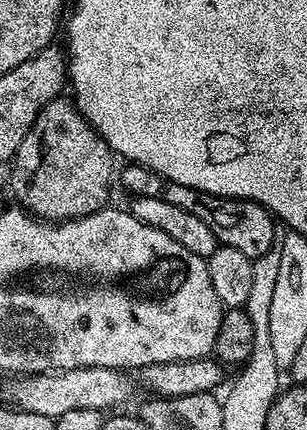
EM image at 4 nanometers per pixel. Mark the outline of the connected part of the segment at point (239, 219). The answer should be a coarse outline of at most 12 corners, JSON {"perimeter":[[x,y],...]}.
{"perimeter":[[120,168],[130,196],[195,213],[218,244],[251,260],[274,250],[274,216],[255,201],[166,182],[151,169]]}

